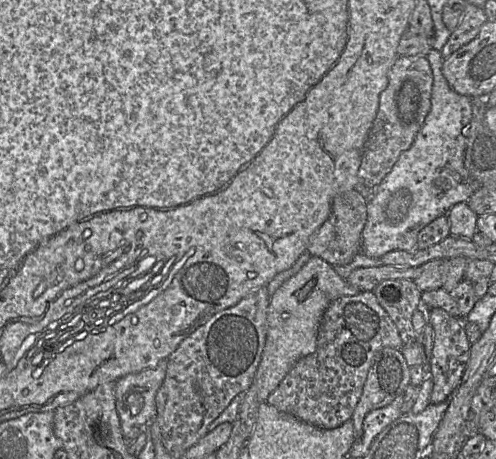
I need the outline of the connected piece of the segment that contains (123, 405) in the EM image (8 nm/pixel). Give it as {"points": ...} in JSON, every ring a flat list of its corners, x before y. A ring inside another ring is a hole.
{"points":[[162,360,152,369,116,381,115,402,123,435,135,426,147,427,155,419,155,396,165,379,166,367,167,360]]}

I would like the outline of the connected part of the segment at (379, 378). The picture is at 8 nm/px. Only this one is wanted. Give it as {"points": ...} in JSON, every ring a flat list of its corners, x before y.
{"points":[[383,348,373,358,353,411,354,441,363,434,363,420,372,410,389,405,410,384,410,367,401,350]]}

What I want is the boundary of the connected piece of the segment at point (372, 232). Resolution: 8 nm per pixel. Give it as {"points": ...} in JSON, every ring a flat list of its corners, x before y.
{"points":[[431,48,426,58,433,75,431,109,410,148,400,154,391,171,374,190,365,191,367,213,362,230,361,252,370,258,380,259,391,251,415,253,418,250,419,232,436,218,446,215,454,205,466,203,480,187,480,183,470,176,465,165,466,136,464,136,464,128,472,118,471,97,460,95,449,86,442,74,444,59,441,52]]}

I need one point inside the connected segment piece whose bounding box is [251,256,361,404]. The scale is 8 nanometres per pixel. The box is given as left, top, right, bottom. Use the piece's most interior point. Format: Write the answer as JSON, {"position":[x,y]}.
{"position":[295,311]}

